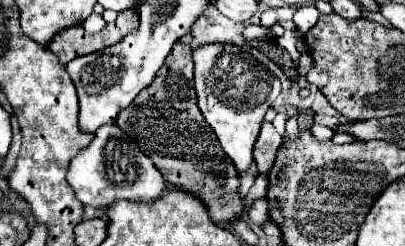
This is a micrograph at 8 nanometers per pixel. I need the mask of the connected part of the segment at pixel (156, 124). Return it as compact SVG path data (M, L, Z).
M182 41L174 43L152 85L142 89L132 105L118 115L116 125L136 139L138 147L152 159L170 185L200 199L214 223L226 223L240 217L242 199L238 197L238 173L220 149L214 131L204 121L196 103L190 45Z

